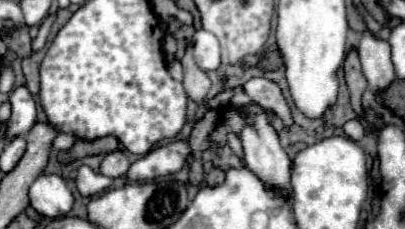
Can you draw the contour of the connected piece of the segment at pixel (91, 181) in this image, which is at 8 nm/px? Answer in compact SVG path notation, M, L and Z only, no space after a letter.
M83 165L83 167L79 167L79 171L77 171L75 183L77 183L77 189L79 189L79 193L81 193L83 197L93 197L93 195L97 195L99 191L107 189L107 187L113 183L113 179L107 179L105 175L95 173L93 169L89 169L89 167Z

